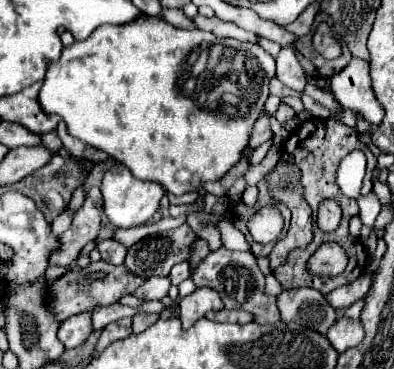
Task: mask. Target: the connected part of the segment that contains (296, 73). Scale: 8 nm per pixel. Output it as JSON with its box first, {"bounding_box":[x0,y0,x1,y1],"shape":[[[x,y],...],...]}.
{"bounding_box":[276,48,306,92],"shape":[[[288,48],[280,50],[280,54],[276,58],[276,78],[288,88],[292,88],[296,92],[304,92],[306,76],[304,76],[302,66],[296,60],[294,50],[288,50]]]}

